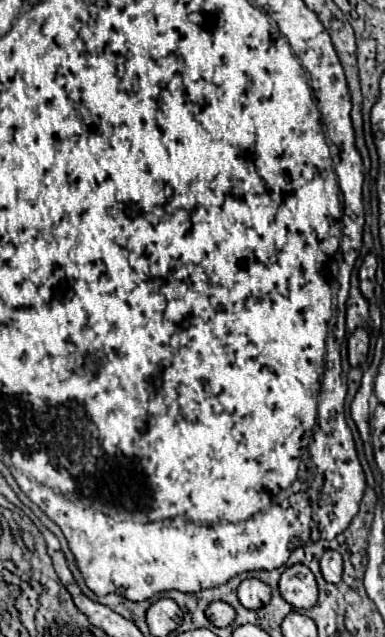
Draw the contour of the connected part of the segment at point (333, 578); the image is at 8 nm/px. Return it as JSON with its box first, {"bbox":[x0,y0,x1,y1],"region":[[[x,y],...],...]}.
{"bbox":[320,551,342,583],"region":[[[326,551],[320,559],[320,569],[328,583],[338,583],[342,579],[342,555],[338,551]]]}

